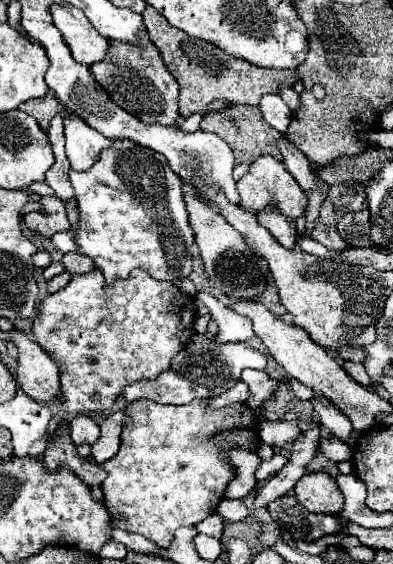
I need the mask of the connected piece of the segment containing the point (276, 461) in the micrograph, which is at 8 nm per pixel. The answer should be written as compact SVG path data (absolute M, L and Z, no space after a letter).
M273 455L271 459L261 461L261 465L259 465L257 471L255 471L255 479L257 479L257 483L261 483L261 481L265 481L267 477L279 473L283 465L285 465L285 457L281 457L281 455Z

